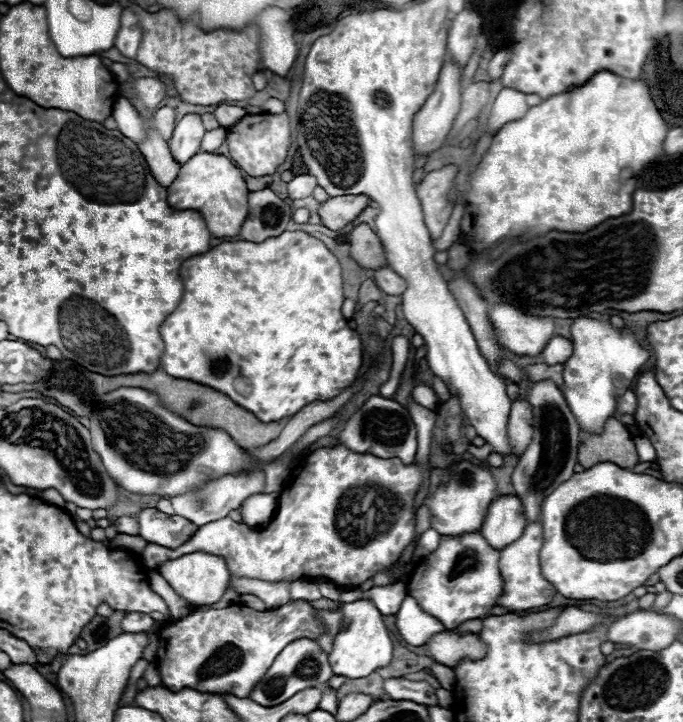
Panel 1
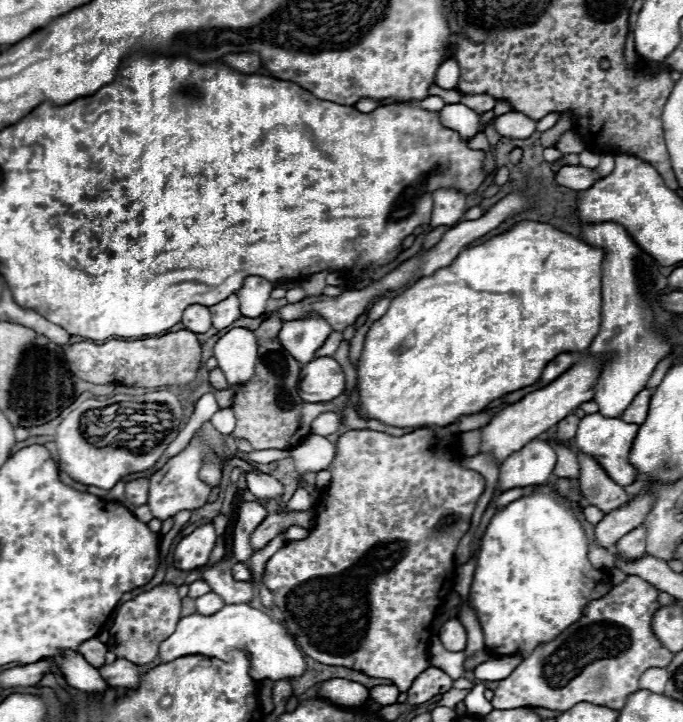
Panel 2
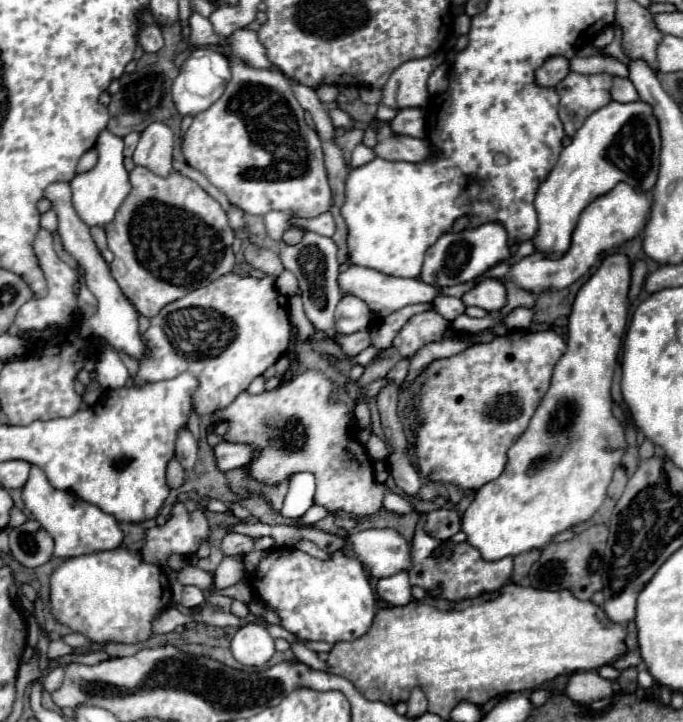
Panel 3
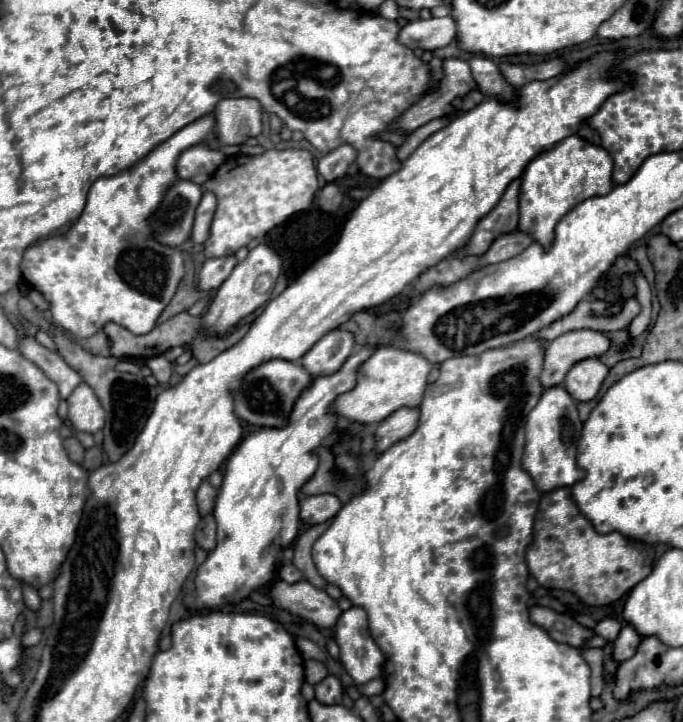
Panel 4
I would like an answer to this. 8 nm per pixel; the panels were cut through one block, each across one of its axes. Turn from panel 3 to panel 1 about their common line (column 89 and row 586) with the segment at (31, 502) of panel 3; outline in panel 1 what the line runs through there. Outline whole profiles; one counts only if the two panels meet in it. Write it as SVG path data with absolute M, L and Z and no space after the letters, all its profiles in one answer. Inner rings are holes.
M528 524L524 528L524 534L520 536L520 540L512 542L508 548L504 548L500 552L500 576L504 580L504 590L498 598L498 606L510 610L510 612L520 612L520 610L534 610L534 608L542 608L548 606L556 594L554 586L542 576L540 570L540 560L538 560L538 552L542 548L542 524Z

